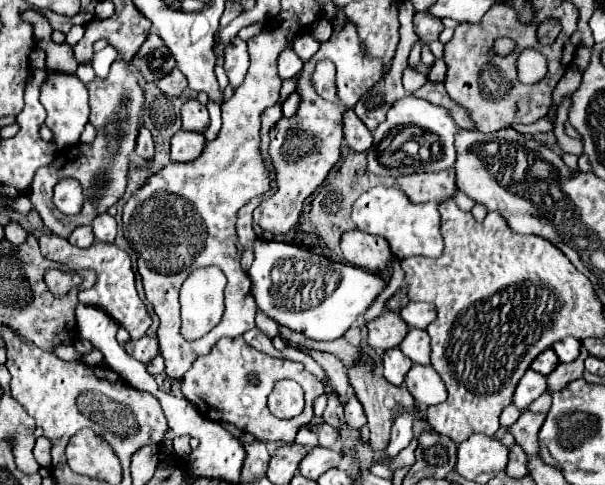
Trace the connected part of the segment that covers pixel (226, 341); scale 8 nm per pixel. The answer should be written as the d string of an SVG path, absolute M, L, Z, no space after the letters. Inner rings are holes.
M241 336L237 338L221 338L213 350L205 356L199 356L193 364L193 368L183 376L183 396L197 406L197 410L215 422L231 422L239 430L245 430L253 434L257 440L263 442L293 442L295 434L301 424L307 424L313 420L313 400L323 394L323 384L303 368L303 364L283 358L267 356L253 346L249 346ZM249 374L255 374L259 378L259 384L249 382ZM291 378L301 384L305 390L305 410L289 420L279 420L273 414L269 414L267 408L267 396L273 390L277 380Z

